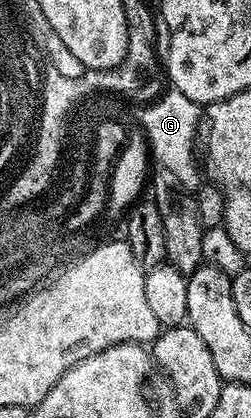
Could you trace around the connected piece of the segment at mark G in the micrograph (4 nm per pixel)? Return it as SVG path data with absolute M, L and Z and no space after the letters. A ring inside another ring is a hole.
M173 89L163 92L155 101L143 108L140 124L146 135L147 145L153 162L158 167L170 173L183 188L196 193L202 185L196 155L198 123L201 119L202 107Z

